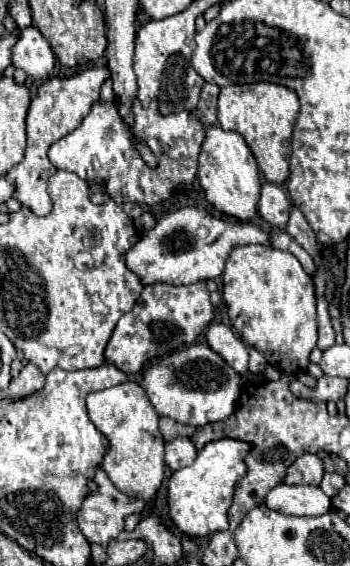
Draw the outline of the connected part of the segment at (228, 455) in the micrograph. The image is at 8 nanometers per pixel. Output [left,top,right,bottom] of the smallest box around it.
[167,438,249,536]

